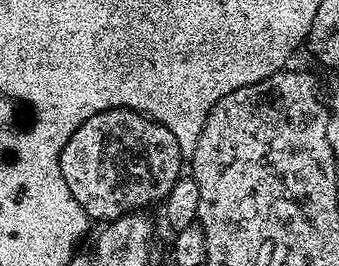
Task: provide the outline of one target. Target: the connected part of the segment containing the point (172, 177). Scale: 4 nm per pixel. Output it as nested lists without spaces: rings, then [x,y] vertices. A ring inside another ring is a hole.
[[[114,107],[89,117],[89,121],[85,121],[85,125],[81,125],[73,137],[69,137],[61,153],[61,173],[69,185],[69,193],[73,193],[77,205],[85,209],[91,221],[120,219],[142,212],[147,209],[143,207],[151,207],[154,203],[155,206],[162,204],[184,167],[185,157],[177,145],[177,137],[173,137],[173,133],[169,133],[169,129],[165,129],[165,125],[157,120],[148,119],[140,111],[131,111],[128,107]]]

